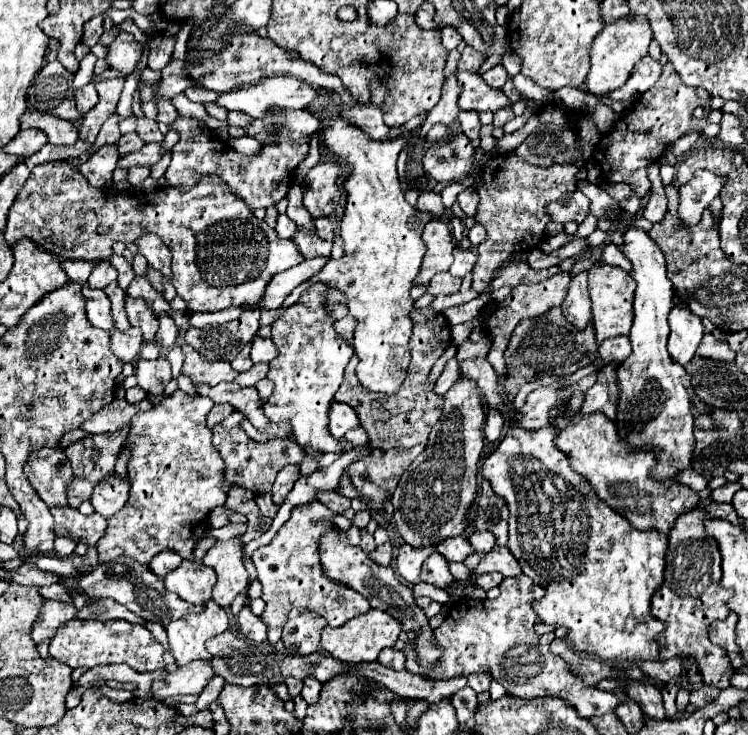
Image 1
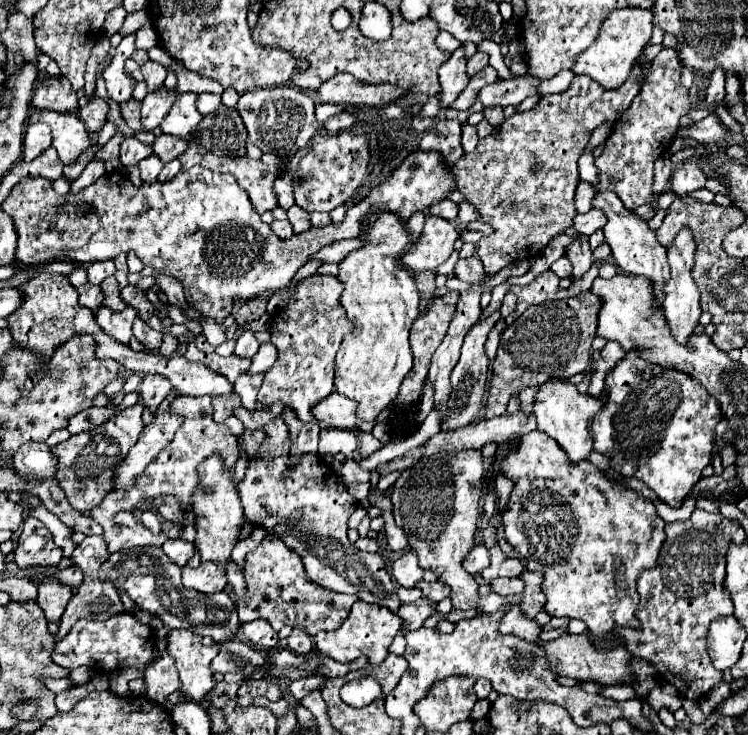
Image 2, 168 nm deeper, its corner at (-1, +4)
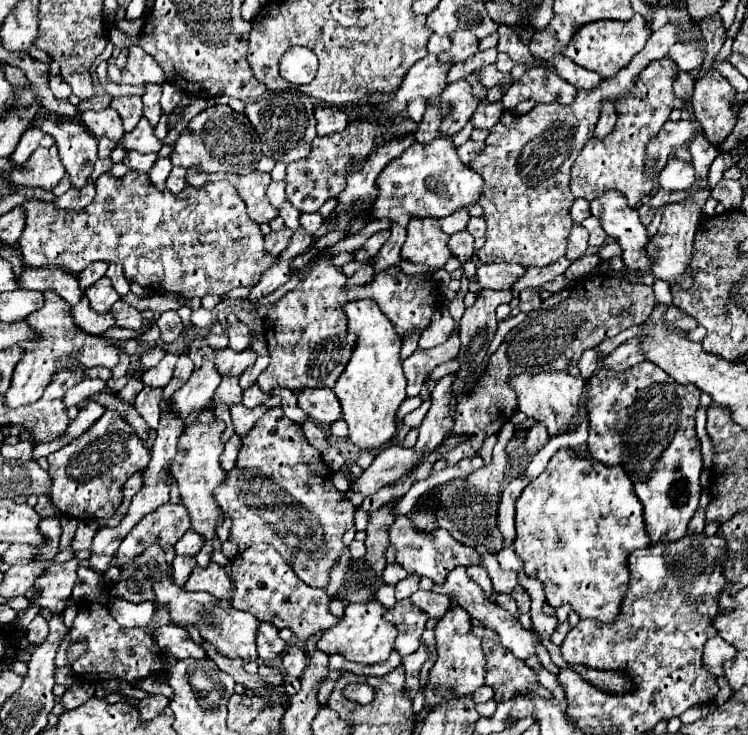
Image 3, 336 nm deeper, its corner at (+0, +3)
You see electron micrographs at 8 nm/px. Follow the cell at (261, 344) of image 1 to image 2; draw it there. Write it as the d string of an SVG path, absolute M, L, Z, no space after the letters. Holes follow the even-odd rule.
M262 343L258 353L252 357L252 365L250 365L248 373L252 373L252 375L254 373L266 373L274 365L276 355L278 355L278 351L272 343Z

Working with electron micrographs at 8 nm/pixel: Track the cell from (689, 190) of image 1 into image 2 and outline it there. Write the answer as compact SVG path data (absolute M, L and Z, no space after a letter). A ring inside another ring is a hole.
M686 161L678 167L674 167L670 183L672 183L674 193L678 193L680 197L686 197L688 193L704 187L706 173L694 161Z

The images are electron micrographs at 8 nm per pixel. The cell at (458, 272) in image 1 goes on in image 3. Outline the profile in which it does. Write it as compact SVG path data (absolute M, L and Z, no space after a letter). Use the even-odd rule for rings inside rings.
M481 264L475 274L475 282L481 288L491 290L509 290L511 284L525 272L523 266L517 264Z

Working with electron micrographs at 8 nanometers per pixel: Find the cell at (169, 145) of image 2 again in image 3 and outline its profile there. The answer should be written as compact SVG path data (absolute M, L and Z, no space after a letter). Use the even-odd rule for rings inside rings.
M209 106L207 110L199 112L189 126L179 134L171 162L173 166L191 168L197 166L203 172L229 172L229 174L247 174L255 170L257 160L261 158L261 144L255 136L251 122L243 112L235 112L229 106Z

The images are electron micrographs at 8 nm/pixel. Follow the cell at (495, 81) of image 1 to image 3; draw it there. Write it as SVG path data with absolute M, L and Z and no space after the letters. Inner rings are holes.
M461 78L449 84L441 92L441 114L443 114L443 134L453 136L457 134L473 116L475 108L479 106L479 98L473 96L471 84Z

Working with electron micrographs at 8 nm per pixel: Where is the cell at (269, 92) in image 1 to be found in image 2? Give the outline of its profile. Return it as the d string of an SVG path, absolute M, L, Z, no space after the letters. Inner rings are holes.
M350 73L334 75L326 83L322 83L322 87L316 93L318 93L320 101L324 101L324 103L370 105L376 109L384 109L384 107L396 103L396 99L400 99L400 95L404 95L404 91L400 91L400 87L368 85L368 83L358 81Z

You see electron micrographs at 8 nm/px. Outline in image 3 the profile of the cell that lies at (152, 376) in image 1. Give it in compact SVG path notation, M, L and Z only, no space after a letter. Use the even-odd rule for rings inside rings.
M145 386L137 400L135 400L135 410L141 414L141 418L151 426L151 428L157 428L159 424L159 418L161 418L161 402L163 402L163 392L161 388L151 388L151 386Z

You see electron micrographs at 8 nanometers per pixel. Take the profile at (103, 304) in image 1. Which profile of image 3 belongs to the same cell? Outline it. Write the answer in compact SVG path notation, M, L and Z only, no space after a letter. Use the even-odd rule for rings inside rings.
M23 268L19 284L27 290L53 288L63 300L67 300L73 306L79 304L79 300L83 298L83 288L79 286L77 276L63 268Z

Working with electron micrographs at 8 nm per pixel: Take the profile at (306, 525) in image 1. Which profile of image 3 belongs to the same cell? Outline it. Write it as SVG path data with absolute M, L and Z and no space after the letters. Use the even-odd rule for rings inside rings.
M253 544L237 554L231 560L231 578L235 584L231 598L233 608L251 612L257 620L271 622L279 630L291 628L301 640L307 640L317 632L333 628L341 622L341 618L329 610L331 596L327 592L319 592L319 588L307 586L271 544Z

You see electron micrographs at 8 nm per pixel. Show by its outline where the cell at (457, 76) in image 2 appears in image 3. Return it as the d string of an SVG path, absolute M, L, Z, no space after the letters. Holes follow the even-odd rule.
M459 32L459 34L451 36L451 42L453 42L451 52L443 52L443 54L437 56L441 64L465 62L467 58L471 58L477 52L477 42L479 40L475 40L475 36L471 32Z

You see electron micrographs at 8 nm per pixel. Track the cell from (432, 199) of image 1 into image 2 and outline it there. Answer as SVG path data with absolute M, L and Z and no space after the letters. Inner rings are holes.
M444 199L440 203L434 203L430 207L430 213L436 215L436 217L442 217L446 221L454 221L458 217L458 205L454 201L450 201L450 199Z

